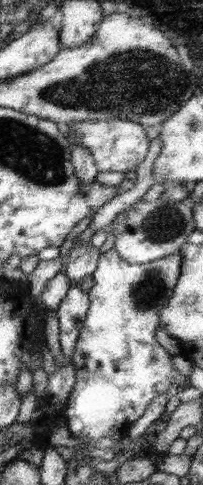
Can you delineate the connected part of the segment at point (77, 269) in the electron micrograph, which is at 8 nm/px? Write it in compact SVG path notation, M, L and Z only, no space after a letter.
M75 241L73 247L65 258L64 274L70 279L71 287L79 287L83 277L91 275L98 266L99 250L91 242Z

